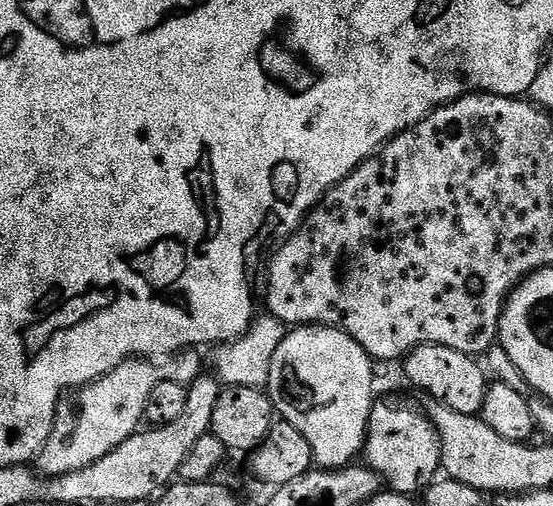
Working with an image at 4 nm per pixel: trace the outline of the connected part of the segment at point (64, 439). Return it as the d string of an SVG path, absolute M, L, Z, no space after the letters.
M139 357L128 359L122 367L114 367L99 379L60 395L55 405L51 432L37 456L38 470L44 476L54 477L85 469L85 465L101 461L105 453L117 449L121 441L140 430L149 393L157 381L169 375L165 368L155 365Z

